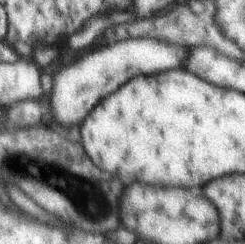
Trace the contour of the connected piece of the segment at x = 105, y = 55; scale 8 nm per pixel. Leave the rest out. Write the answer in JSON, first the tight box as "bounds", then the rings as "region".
{"bounds":[50,40,185,129],"region":[[[127,40],[107,48],[97,48],[83,56],[81,60],[73,62],[71,68],[58,70],[54,75],[54,87],[51,93],[50,106],[52,107],[52,120],[57,126],[71,129],[72,126],[82,126],[89,114],[119,86],[129,82],[131,78],[155,74],[171,68],[179,68],[185,58],[183,48],[167,46],[155,40]]]}

